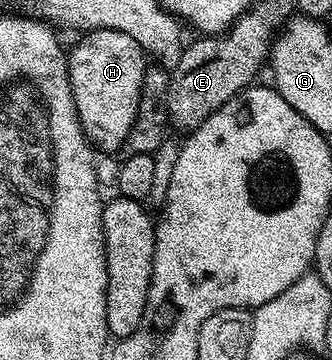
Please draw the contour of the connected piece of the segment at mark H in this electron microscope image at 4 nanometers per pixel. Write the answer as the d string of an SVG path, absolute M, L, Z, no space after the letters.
M92 29L83 37L86 38L68 53L70 86L78 122L86 132L86 140L95 150L117 154L128 139L128 131L136 119L148 58L140 43L124 35L124 31Z

